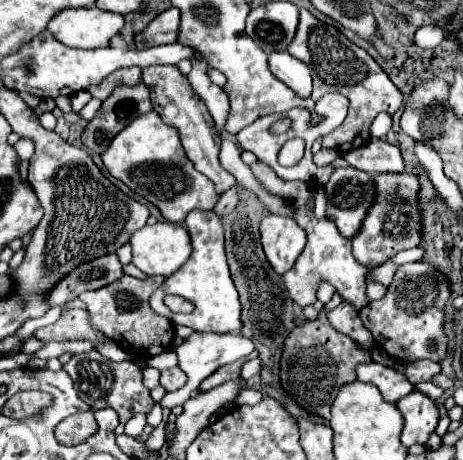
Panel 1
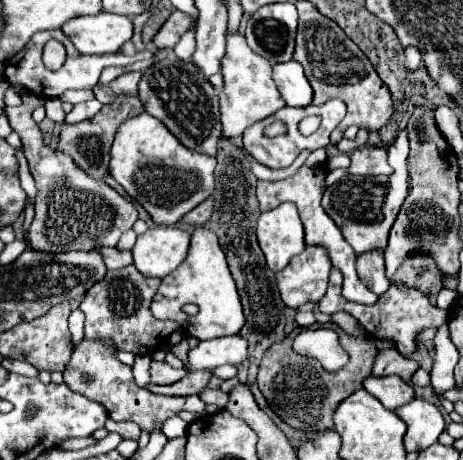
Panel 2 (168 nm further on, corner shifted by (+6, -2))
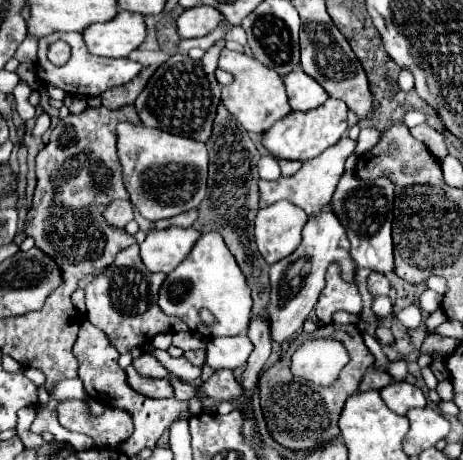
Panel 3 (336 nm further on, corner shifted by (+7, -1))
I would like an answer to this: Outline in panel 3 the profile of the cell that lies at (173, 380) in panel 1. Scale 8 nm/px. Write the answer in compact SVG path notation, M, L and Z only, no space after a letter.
M143 353L141 357L133 359L133 365L135 365L137 373L143 375L143 377L163 379L163 377L169 375L169 369L165 369L165 367L163 367L163 365L161 365L153 355L149 355L149 353Z

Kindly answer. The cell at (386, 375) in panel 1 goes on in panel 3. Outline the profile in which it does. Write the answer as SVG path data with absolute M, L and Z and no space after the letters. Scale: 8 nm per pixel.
M393 381L387 387L383 387L379 391L379 395L385 401L385 405L397 415L405 415L413 407L427 405L423 391L417 385L411 385L407 381Z

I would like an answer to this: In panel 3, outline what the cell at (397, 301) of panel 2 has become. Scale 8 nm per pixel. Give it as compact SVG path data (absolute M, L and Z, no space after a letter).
M331 263L327 269L327 287L323 289L323 293L319 297L315 313L327 325L327 323L331 323L331 315L339 309L353 313L357 317L363 315L363 305L361 305L357 285L349 283L341 277L339 263Z

